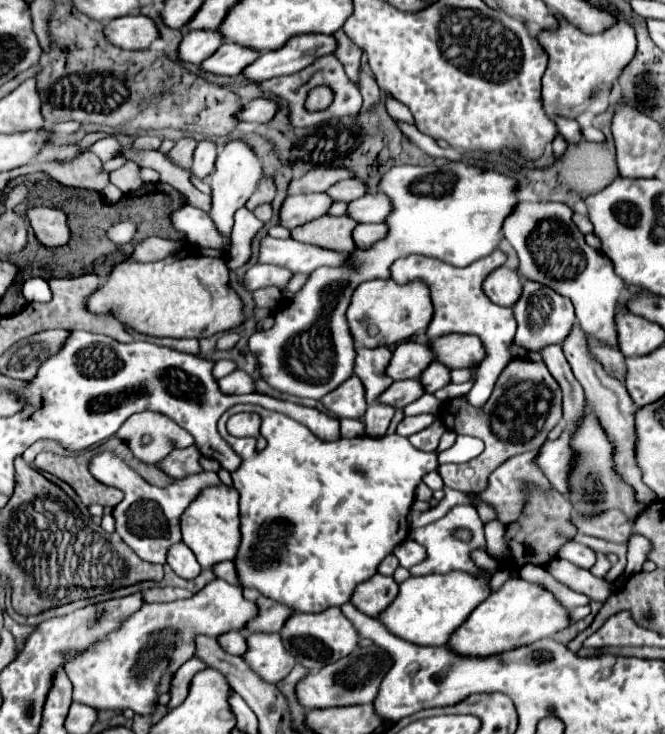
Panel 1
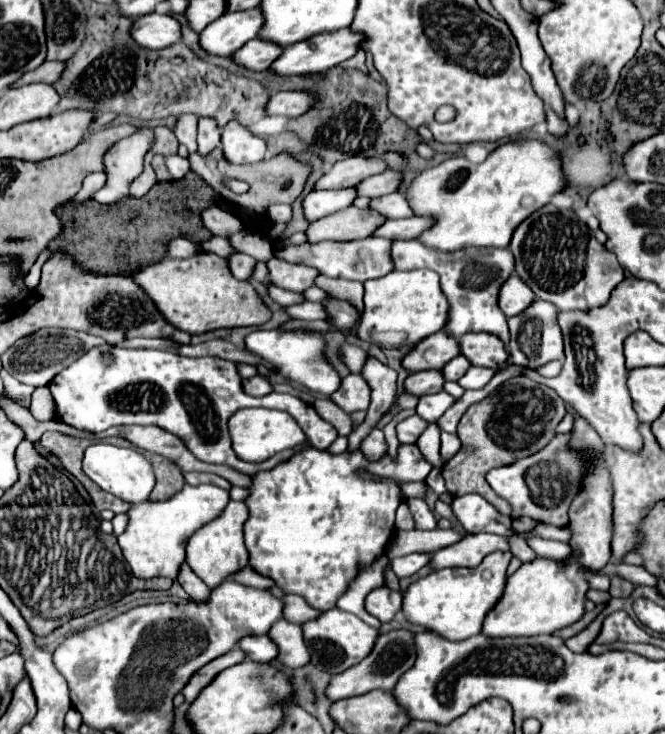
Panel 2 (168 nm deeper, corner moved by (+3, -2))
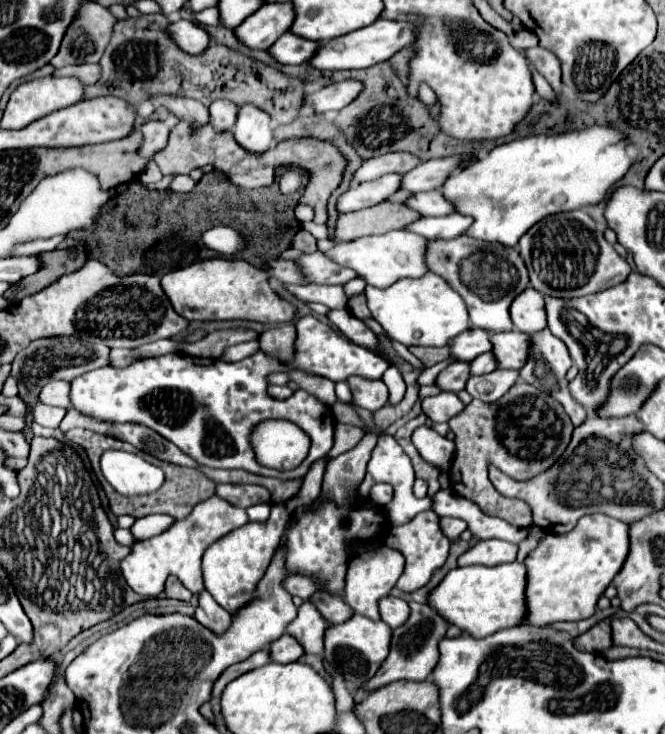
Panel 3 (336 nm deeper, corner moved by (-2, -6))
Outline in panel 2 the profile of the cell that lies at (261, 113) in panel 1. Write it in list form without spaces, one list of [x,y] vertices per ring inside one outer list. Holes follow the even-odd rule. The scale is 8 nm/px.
[[[291,90],[291,92],[277,92],[271,96],[267,104],[267,114],[285,114],[285,116],[301,116],[309,108],[317,104],[317,96],[305,90]]]

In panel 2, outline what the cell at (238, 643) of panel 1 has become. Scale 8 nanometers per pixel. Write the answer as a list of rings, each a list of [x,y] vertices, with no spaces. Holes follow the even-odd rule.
[[[247,636],[239,642],[239,648],[247,654],[249,660],[255,662],[273,662],[279,654],[279,648],[275,642],[271,642],[269,636]]]

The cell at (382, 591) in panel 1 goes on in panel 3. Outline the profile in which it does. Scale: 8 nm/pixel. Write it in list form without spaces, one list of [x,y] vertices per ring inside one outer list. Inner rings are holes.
[[[394,596],[382,598],[382,600],[378,602],[378,606],[380,606],[380,616],[382,616],[382,620],[384,620],[392,630],[398,628],[398,626],[402,626],[402,624],[408,620],[408,616],[410,616],[408,604],[406,604],[404,600],[400,600],[400,598],[394,598]]]

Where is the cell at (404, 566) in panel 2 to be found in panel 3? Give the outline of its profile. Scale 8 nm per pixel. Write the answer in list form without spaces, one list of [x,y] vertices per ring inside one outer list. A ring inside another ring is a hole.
[[[428,510],[428,512],[420,512],[416,518],[412,518],[412,522],[404,524],[404,526],[398,526],[398,528],[392,528],[388,538],[386,538],[386,544],[398,552],[404,554],[406,558],[406,566],[404,566],[404,574],[398,578],[398,588],[400,590],[406,590],[406,592],[412,592],[412,590],[418,590],[422,588],[432,572],[436,568],[440,568],[448,556],[448,538],[442,534],[442,528],[440,528],[440,518],[434,510]]]

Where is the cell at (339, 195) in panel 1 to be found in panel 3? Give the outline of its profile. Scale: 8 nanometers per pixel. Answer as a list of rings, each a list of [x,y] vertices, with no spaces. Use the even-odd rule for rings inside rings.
[[[452,156],[452,158],[436,158],[418,164],[416,168],[412,168],[402,176],[400,190],[424,192],[430,188],[440,188],[444,184],[444,178],[448,178],[454,172],[454,168],[460,168],[462,162],[464,156]]]

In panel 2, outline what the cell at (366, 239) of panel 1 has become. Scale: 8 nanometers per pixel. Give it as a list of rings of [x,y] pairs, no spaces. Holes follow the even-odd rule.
[[[411,216],[403,220],[387,220],[383,226],[375,230],[375,236],[383,236],[389,240],[413,240],[423,234],[423,230],[429,230],[435,224],[435,218],[431,216]]]

